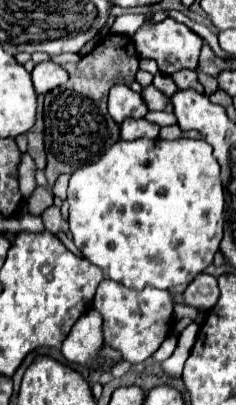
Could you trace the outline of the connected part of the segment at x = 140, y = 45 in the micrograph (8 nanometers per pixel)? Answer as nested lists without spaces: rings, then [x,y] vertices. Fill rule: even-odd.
[[[165,18],[165,20],[156,24],[144,23],[134,34],[133,42],[140,58],[155,60],[157,66],[159,66],[159,72],[167,74],[167,76],[171,76],[179,70],[185,70],[185,68],[189,68],[189,70],[197,68],[199,50],[203,46],[203,40],[193,30],[189,30],[185,24],[175,22],[173,18]],[[175,24],[179,28],[173,28]]]

